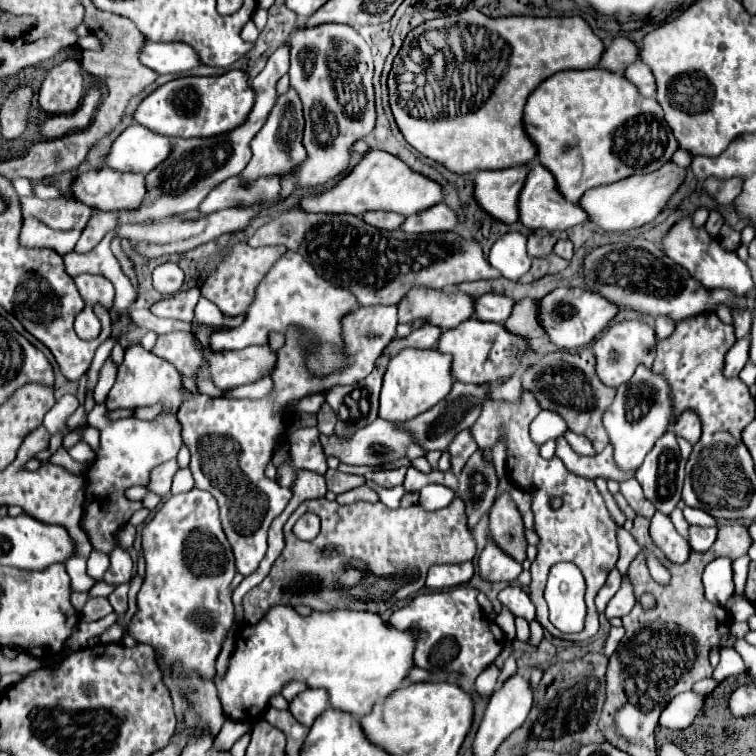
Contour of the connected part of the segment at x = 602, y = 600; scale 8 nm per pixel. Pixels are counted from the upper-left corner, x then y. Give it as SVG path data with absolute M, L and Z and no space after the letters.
M614 568L610 574L608 574L608 580L606 580L606 584L600 588L600 592L596 594L596 610L598 612L604 612L604 608L606 608L606 604L608 604L608 600L618 592L618 588L620 588L620 572Z

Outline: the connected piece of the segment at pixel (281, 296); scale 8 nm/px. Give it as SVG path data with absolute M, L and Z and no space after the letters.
M286 252L284 258L280 258L272 270L264 276L256 290L256 300L246 312L244 324L238 328L220 328L210 338L210 348L214 352L222 350L242 350L252 344L266 344L270 332L284 334L290 324L298 324L306 330L306 336L318 336L320 348L314 348L314 352L308 356L306 364L308 368L318 374L330 374L332 370L338 370L344 366L344 356L340 354L342 338L340 338L340 318L346 316L346 312L354 310L356 298L346 288L336 288L328 280L324 280L316 270L296 252Z

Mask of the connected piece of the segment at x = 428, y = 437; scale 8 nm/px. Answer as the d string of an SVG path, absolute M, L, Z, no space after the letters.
M456 382L452 386L452 392L434 408L426 410L426 414L418 414L416 418L408 420L408 422L400 422L396 424L400 430L408 432L414 440L416 446L420 446L424 452L430 452L430 450L436 450L438 446L450 446L450 442L466 428L470 428L478 414L480 414L480 406L482 402L486 400L486 392L488 392L488 386L470 386L470 384L462 384L462 382Z

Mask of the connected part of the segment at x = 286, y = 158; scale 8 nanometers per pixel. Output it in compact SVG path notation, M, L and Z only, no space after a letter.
M290 86L290 90L286 94L276 96L274 108L270 110L270 116L264 124L264 128L258 132L258 136L254 136L252 140L252 160L248 162L246 170L240 174L242 180L250 180L250 178L258 178L258 176L270 176L270 174L284 174L286 182L282 182L282 194L290 194L290 190L294 190L294 178L290 178L290 170L302 162L302 158L306 158L306 150L302 146L302 132L304 132L304 114L302 114L302 100L298 96L298 92Z

